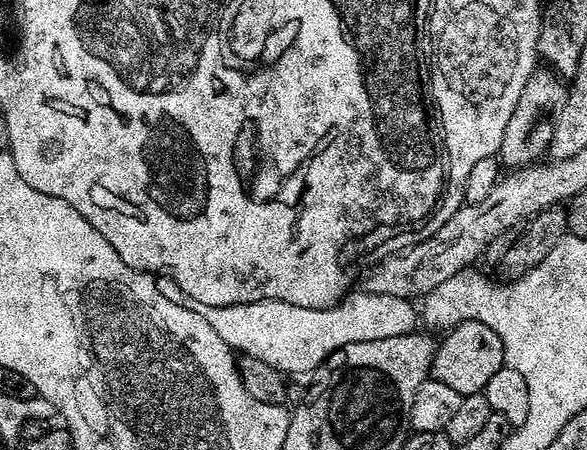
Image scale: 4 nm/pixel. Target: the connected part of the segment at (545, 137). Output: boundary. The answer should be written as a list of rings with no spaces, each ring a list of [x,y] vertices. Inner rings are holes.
[[[536,69],[528,77],[528,85],[524,85],[520,101],[516,101],[516,109],[512,109],[512,118],[504,128],[504,141],[500,141],[498,159],[505,168],[508,166],[509,170],[514,171],[529,166],[549,152],[554,132],[554,117],[568,94],[567,88],[562,88],[561,82],[563,83],[563,80],[549,69]]]

